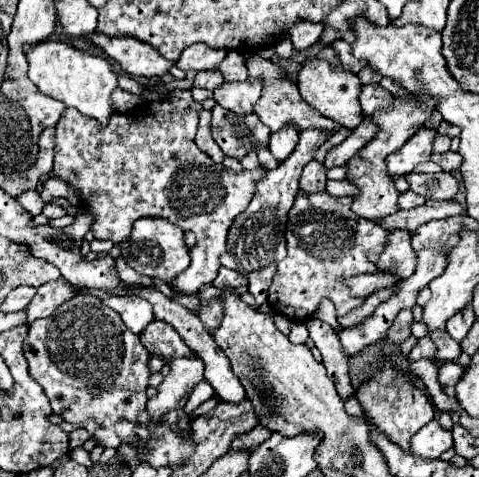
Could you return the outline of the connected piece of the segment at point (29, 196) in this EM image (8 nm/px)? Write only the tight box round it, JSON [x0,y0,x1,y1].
[16,189,44,215]

